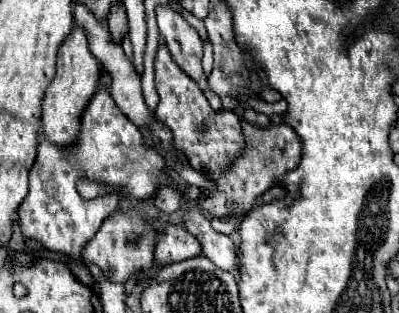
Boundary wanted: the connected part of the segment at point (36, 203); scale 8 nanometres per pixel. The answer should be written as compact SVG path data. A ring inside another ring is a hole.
M99 87L99 91L91 97L91 101L87 103L87 107L81 113L81 127L79 127L77 141L73 145L61 147L61 145L51 143L47 137L43 137L43 141L39 143L37 158L33 165L33 173L31 173L31 183L29 183L29 195L17 207L17 221L19 221L21 233L23 233L23 237L35 239L35 241L43 243L43 247L47 247L51 251L57 251L57 253L63 253L71 261L77 263L79 261L77 255L79 255L81 245L85 245L97 233L97 229L103 223L103 219L111 217L119 209L119 203L125 197L147 199L147 197L155 195L163 175L167 175L165 159L159 155L157 149L145 145L141 131L113 103L113 97L111 97L109 89ZM81 179L99 181L99 183L105 183L105 185L109 185L113 189L117 187L117 189L113 193L107 193L103 197L87 201L87 199L83 199L79 195L77 185L75 185Z

